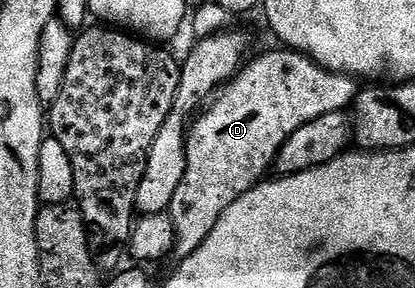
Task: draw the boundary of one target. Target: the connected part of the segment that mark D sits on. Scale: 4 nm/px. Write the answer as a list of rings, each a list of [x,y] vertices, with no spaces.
[[[278,49],[248,61],[190,123],[187,167],[177,192],[173,192],[169,211],[175,229],[176,259],[197,252],[225,208],[264,181],[263,173],[274,167],[277,152],[297,128],[317,120],[317,116],[346,111],[361,89],[350,74],[327,70],[296,50]]]

